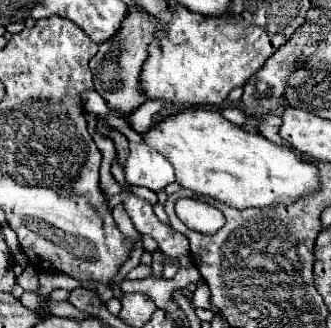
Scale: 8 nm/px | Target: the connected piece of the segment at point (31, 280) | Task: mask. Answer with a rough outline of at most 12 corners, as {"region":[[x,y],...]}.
{"region":[[29,264],[17,278],[23,290],[35,290],[37,270]]}

